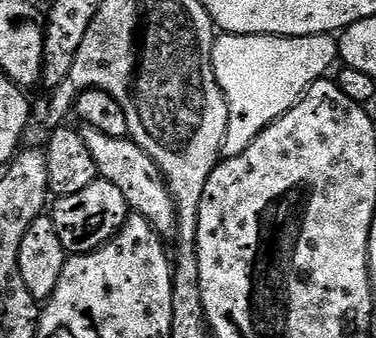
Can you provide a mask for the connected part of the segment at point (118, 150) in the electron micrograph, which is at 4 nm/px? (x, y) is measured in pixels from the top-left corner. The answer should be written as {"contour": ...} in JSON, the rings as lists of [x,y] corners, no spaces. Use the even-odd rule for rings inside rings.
{"contour":[[[85,126],[80,129],[83,142],[95,158],[100,179],[111,182],[123,190],[123,198],[136,215],[142,216],[159,234],[172,233],[177,226],[177,209],[165,185],[165,179],[155,166],[155,162],[138,144],[128,138],[108,136],[99,130]]]}

